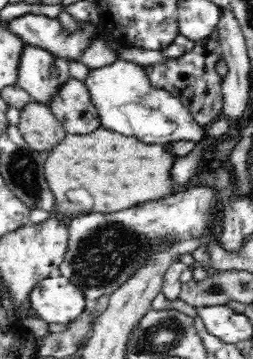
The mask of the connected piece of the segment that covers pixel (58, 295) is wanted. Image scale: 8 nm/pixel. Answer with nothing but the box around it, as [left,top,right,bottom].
[28,273,86,324]

